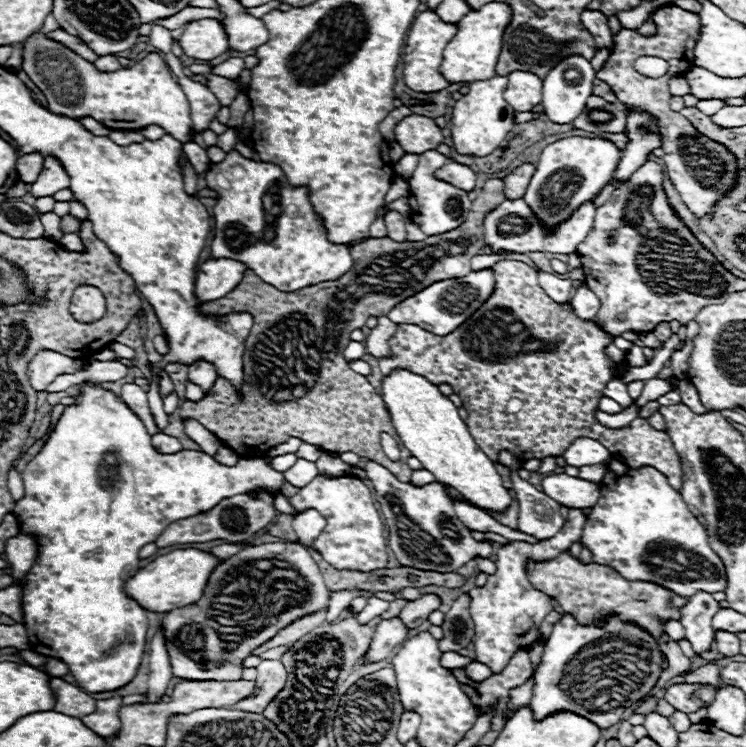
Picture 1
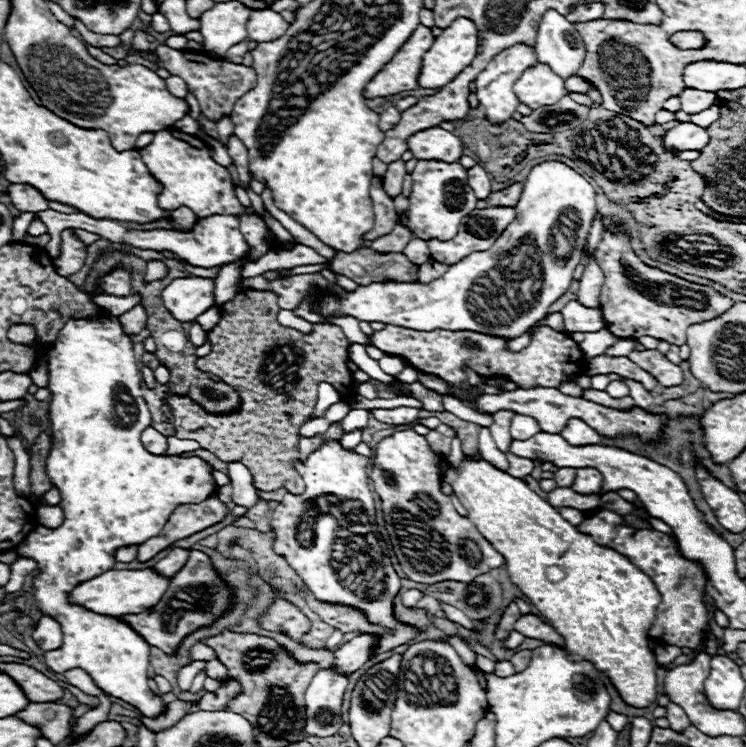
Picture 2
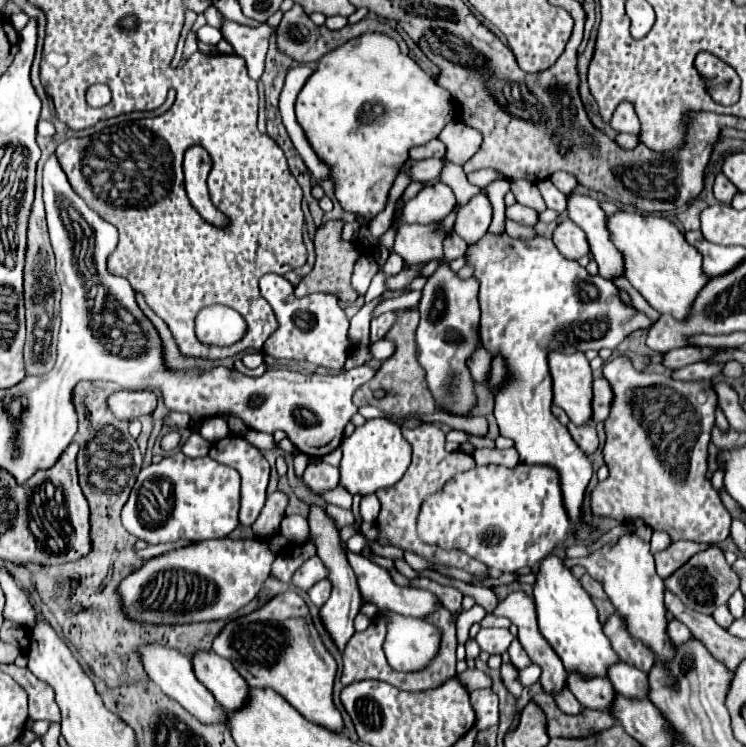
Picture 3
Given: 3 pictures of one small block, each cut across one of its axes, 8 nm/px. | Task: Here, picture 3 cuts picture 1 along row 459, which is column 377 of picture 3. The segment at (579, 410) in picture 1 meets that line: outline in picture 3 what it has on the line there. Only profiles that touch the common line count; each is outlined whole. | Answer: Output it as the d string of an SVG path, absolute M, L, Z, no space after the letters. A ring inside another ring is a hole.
M420 426L414 430L404 430L404 438L412 444L412 464L408 466L406 474L402 476L402 480L398 484L394 484L394 488L382 488L376 492L382 508L380 514L376 518L376 528L378 528L378 544L380 546L396 546L400 550L408 550L414 552L418 556L422 556L424 560L428 560L430 564L440 564L440 566L450 566L450 568L462 568L468 570L472 574L480 574L486 576L488 568L478 562L468 558L462 552L446 552L434 546L426 546L420 542L418 534L416 534L416 514L420 510L422 500L436 492L446 480L450 480L454 474L470 470L474 466L474 460L470 454L466 452L446 452L444 450L444 432L436 426ZM378 616L372 618L370 626L364 632L354 632L354 636L348 640L342 652L342 684L344 686L358 682L358 680L366 680L366 678L388 682L400 690L426 690L432 686L440 686L440 678L420 678L420 672L394 672L382 652L384 636L386 636L386 620L378 620Z

